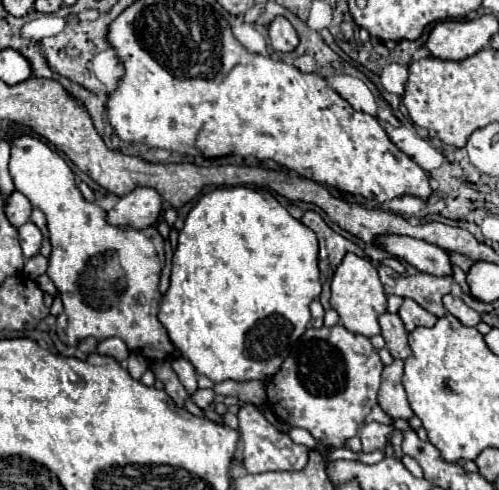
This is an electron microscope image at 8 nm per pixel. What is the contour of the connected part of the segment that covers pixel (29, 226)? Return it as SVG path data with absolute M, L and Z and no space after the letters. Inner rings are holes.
M27 221L25 225L19 227L19 241L21 241L21 249L23 249L25 259L39 253L41 239L43 239L43 235L41 235L41 231L39 231L39 227L35 223Z

